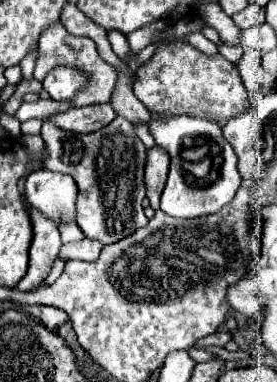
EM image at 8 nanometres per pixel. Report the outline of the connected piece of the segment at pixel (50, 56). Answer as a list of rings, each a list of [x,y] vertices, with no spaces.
[[[55,23],[55,25],[47,27],[43,31],[41,39],[39,39],[39,57],[37,57],[37,65],[35,65],[35,79],[43,81],[43,77],[57,65],[75,67],[75,69],[83,71],[89,77],[87,83],[83,85],[83,89],[79,91],[79,95],[69,101],[73,107],[109,103],[111,101],[111,93],[113,93],[115,83],[117,83],[117,71],[99,57],[97,49],[95,49],[95,43],[91,39],[87,39],[87,37],[71,37],[61,23]]]

